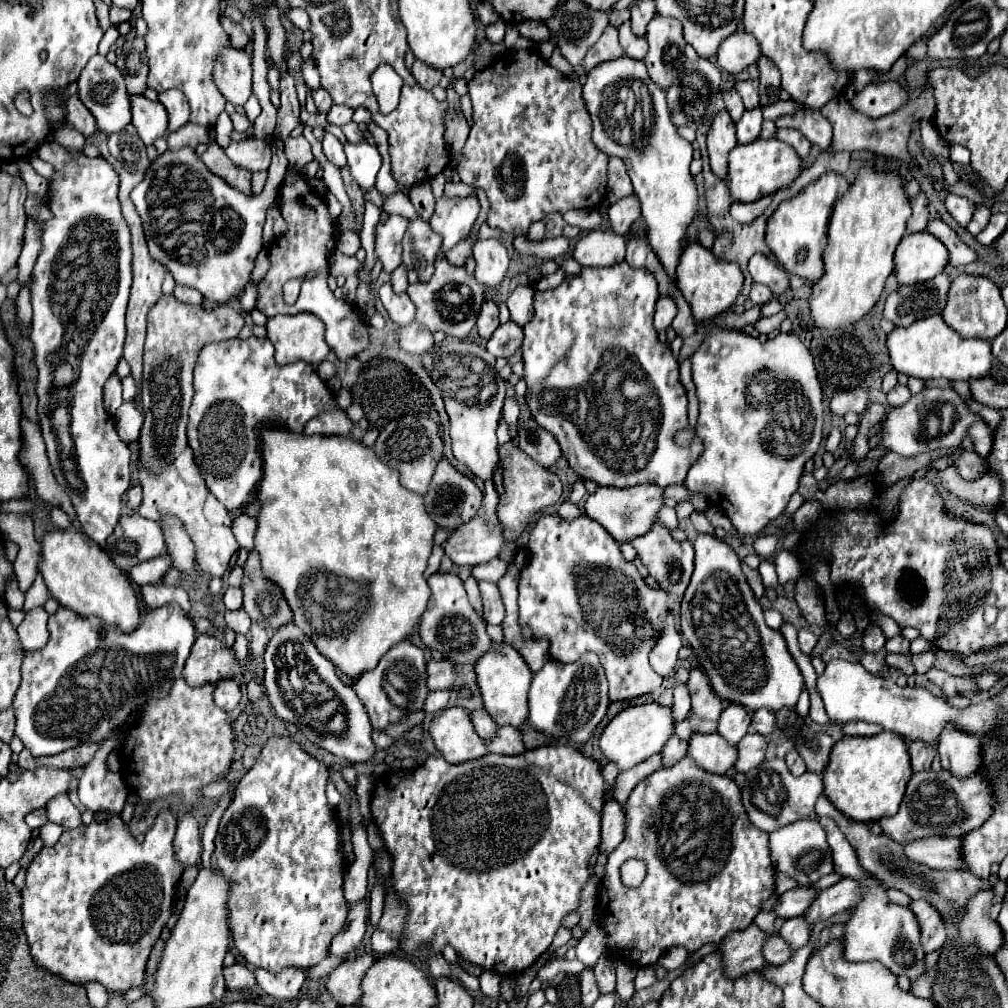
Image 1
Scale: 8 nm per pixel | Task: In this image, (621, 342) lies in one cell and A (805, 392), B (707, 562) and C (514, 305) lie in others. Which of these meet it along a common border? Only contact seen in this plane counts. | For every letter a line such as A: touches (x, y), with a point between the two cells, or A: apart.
A: touches (696, 459)
B: apart
C: touches (533, 310)

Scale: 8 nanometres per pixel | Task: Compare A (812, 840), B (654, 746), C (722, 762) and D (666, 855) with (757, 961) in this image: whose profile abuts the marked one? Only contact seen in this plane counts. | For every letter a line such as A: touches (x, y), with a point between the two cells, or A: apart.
A: apart
B: apart
C: apart
D: touches (735, 931)

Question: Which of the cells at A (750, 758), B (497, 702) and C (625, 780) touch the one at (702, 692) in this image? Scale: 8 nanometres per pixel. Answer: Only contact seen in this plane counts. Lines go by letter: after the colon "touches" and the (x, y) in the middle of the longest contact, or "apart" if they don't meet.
A: apart
B: apart
C: apart

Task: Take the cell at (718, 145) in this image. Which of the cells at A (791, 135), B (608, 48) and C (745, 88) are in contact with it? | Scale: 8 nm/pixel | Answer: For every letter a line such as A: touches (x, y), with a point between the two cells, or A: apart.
A: apart
B: apart
C: apart

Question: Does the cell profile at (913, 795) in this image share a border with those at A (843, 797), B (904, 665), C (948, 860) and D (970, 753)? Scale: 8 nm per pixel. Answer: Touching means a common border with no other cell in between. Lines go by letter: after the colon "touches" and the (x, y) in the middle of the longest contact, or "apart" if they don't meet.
A: touches (900, 801)
B: apart
C: touches (933, 836)
D: touches (957, 776)

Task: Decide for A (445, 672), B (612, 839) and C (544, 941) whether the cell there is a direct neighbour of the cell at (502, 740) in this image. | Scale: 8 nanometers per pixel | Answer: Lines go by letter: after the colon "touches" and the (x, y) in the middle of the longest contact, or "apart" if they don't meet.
A: apart
B: apart
C: touches (505, 754)

